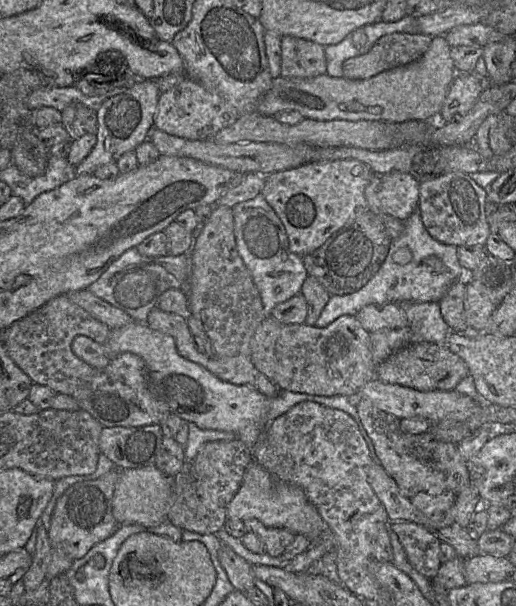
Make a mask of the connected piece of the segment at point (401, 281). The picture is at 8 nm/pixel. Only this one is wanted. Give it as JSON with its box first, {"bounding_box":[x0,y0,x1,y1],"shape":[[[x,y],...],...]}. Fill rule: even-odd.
{"bounding_box":[316,210,465,328],"shape":[[[416,210],[409,218],[404,220],[405,227],[401,235],[394,239],[390,251],[379,271],[360,290],[347,295],[331,295],[327,305],[323,309],[316,325],[324,328],[343,315],[354,315],[366,305],[386,304],[402,302],[440,302],[450,286],[458,279],[464,278],[465,273],[458,260],[458,247],[444,244],[434,239],[426,230],[419,210]],[[401,250],[408,250],[410,259],[406,263],[398,263],[395,255]]]}

